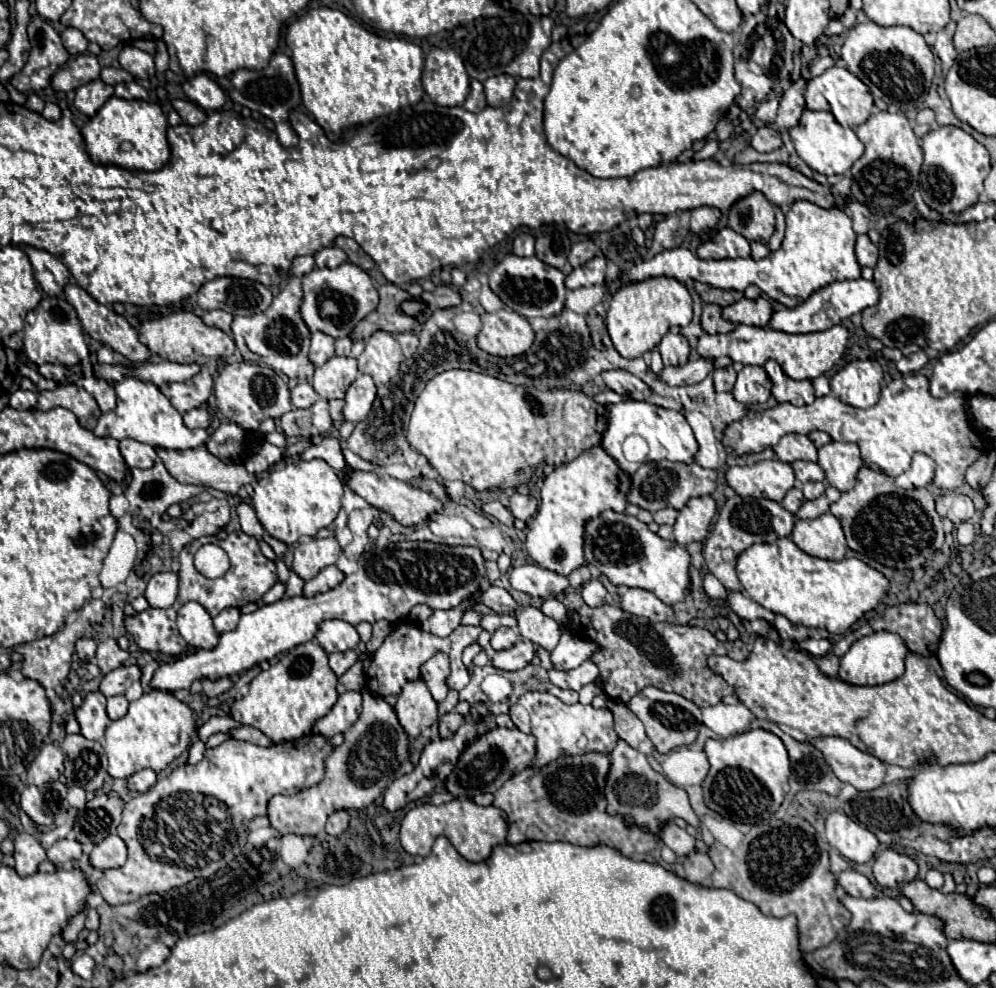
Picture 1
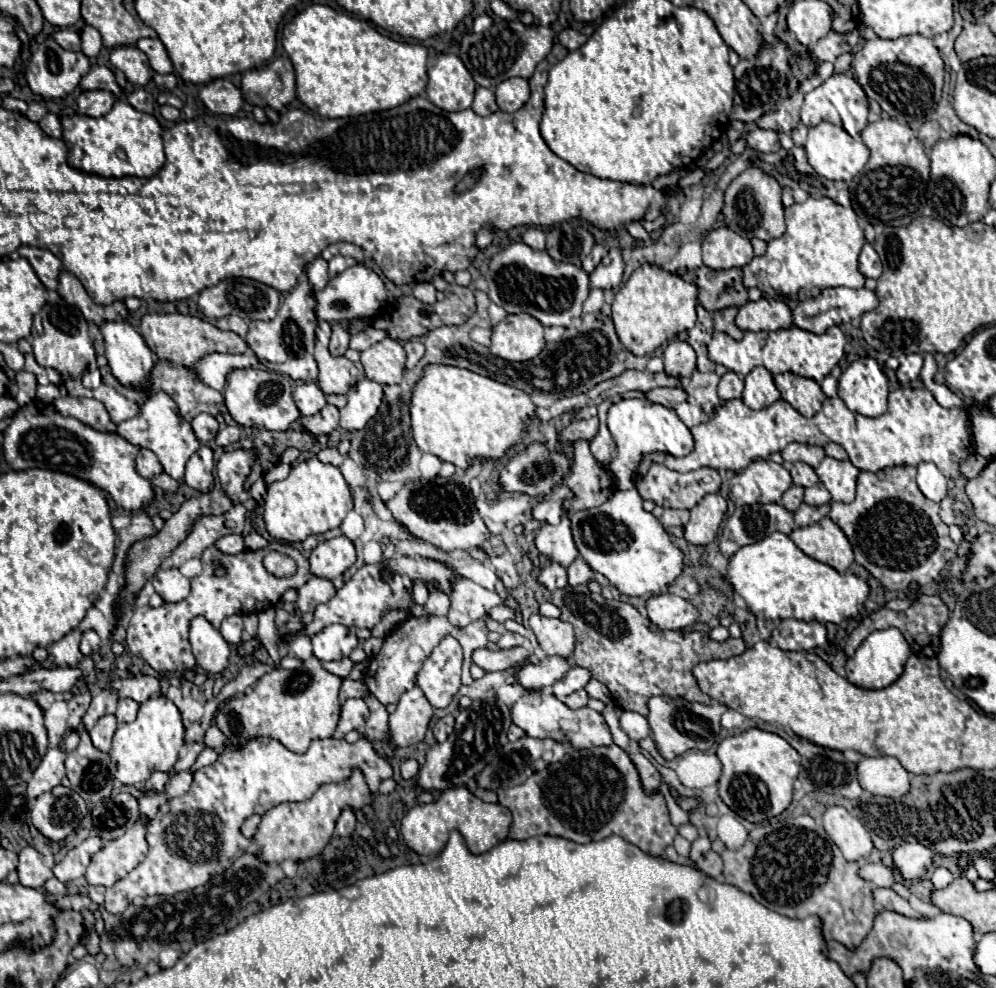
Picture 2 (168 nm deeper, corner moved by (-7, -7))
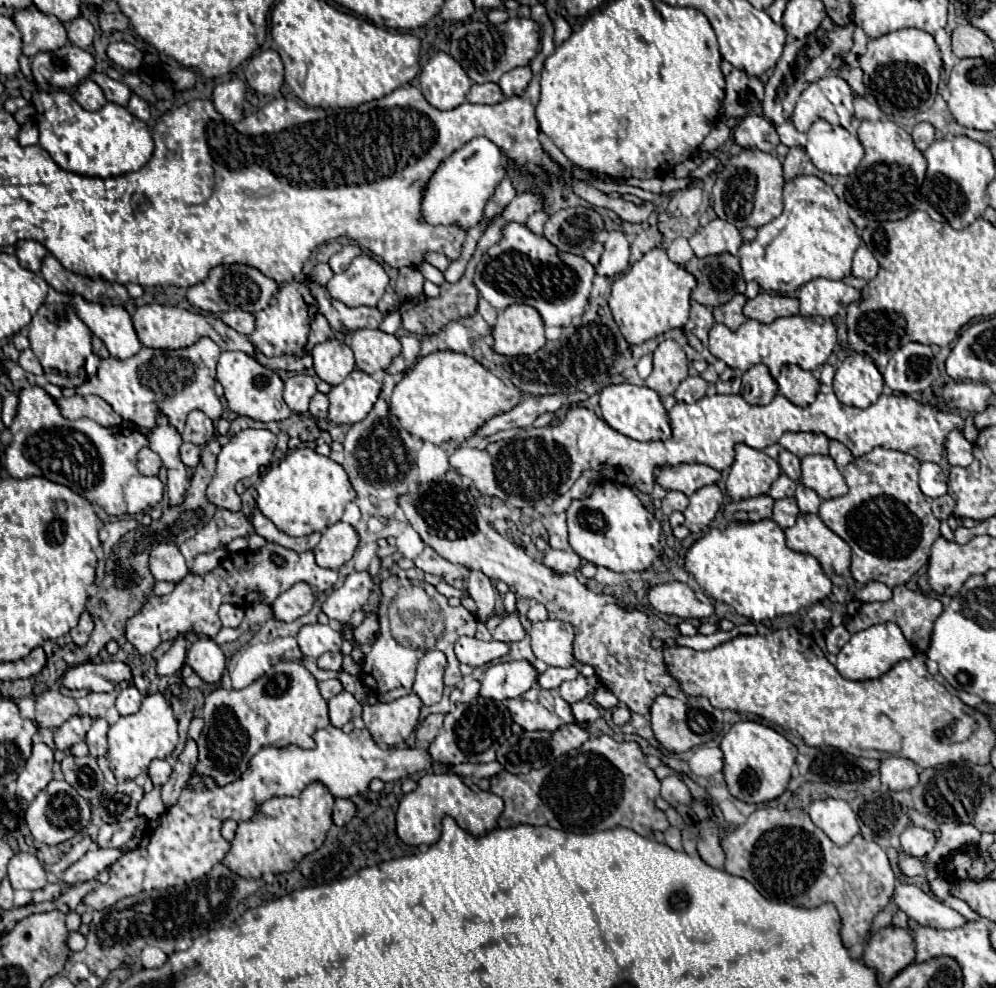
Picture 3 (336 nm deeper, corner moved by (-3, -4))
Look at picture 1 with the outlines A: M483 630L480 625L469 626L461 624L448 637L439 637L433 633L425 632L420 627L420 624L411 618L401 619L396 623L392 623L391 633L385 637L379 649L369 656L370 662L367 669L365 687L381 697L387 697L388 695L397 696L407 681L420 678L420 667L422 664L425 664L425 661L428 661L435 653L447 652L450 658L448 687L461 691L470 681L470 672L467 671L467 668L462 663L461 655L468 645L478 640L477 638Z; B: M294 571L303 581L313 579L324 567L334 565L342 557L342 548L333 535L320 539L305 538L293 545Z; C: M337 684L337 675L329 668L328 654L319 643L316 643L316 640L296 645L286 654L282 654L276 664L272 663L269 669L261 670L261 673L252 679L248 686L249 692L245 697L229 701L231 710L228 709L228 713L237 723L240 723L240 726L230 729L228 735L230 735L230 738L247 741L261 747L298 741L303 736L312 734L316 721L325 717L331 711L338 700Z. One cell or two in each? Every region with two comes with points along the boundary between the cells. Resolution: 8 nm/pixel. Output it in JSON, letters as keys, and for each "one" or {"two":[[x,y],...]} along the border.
{"A":"one","B":"one","C":{"two":[[240,724],[250,724],[258,728],[272,743]]}}

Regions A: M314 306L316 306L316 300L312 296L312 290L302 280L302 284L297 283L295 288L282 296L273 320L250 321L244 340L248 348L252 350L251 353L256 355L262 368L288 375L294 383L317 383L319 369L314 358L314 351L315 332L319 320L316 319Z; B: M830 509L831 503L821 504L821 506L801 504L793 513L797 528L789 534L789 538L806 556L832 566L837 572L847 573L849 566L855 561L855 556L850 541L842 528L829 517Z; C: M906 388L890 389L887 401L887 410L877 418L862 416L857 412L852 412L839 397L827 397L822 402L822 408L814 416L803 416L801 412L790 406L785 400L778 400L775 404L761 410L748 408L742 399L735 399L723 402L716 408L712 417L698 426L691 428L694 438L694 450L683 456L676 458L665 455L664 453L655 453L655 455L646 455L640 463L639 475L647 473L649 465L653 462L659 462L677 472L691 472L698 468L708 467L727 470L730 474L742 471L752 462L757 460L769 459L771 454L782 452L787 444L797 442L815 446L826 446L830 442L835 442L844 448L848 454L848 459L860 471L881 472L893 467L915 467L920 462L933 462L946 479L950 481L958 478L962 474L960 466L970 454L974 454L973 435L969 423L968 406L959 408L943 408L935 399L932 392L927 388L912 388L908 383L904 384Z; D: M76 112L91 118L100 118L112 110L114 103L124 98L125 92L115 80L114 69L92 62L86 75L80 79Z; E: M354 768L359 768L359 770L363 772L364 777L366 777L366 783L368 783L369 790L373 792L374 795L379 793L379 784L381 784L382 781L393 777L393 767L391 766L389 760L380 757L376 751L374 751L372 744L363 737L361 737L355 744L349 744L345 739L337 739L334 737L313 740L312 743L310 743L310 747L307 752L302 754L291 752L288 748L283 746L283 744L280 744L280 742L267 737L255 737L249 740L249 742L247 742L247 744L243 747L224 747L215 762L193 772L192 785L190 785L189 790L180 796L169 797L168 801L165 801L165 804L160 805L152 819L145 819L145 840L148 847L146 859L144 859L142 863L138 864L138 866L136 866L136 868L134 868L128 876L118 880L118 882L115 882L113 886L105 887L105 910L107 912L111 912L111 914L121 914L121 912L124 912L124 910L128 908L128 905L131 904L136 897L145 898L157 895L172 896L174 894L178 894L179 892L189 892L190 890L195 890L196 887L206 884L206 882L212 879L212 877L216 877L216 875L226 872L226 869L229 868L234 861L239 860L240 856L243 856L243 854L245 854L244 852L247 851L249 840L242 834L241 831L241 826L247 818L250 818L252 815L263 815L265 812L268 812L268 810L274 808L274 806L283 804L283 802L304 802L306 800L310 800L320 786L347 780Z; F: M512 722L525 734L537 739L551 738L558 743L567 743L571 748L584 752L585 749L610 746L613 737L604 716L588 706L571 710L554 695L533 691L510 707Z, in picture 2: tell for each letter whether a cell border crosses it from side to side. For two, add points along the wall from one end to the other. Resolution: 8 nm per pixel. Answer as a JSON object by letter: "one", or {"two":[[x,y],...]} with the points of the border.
{"A":"one","B":{"two":[[828,516],[826,515],[810,525],[797,527]]},"C":"one","D":{"two":[[80,91],[105,89],[113,92],[119,98]]},"E":"one","F":"one"}

